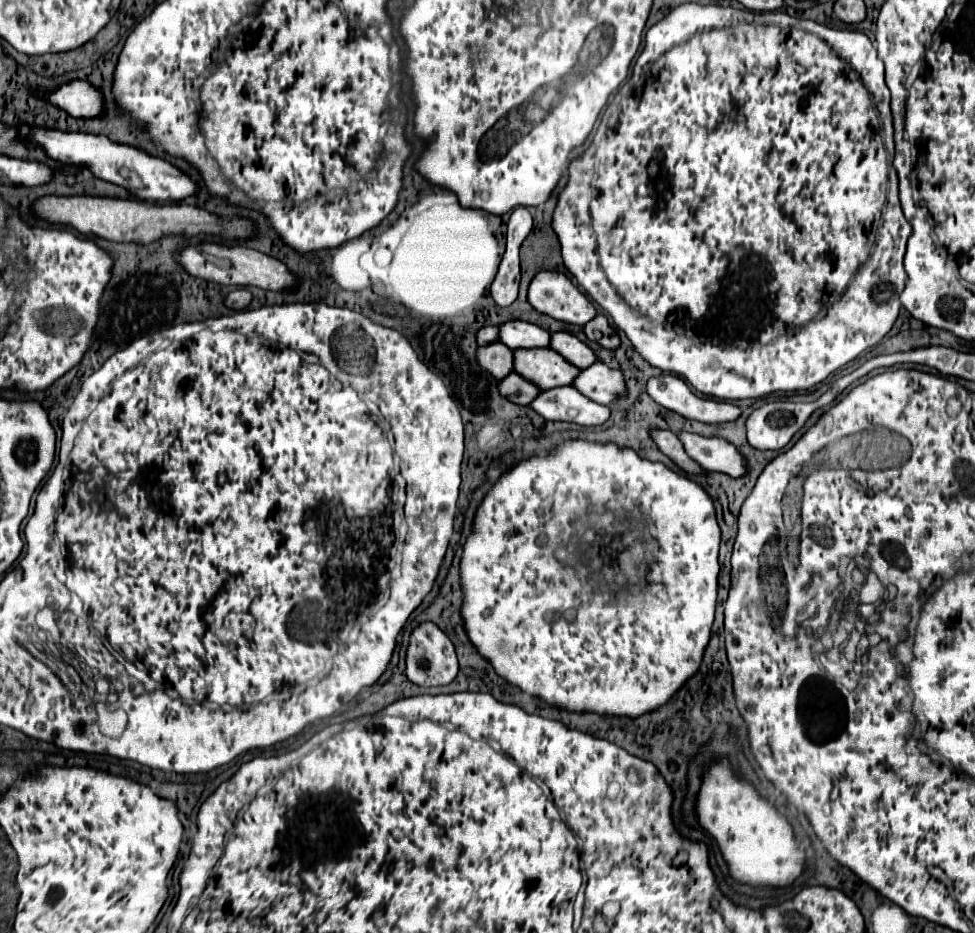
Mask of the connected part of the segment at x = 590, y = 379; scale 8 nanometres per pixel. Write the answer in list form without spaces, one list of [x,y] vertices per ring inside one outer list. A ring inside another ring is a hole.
[[[593,362],[589,368],[581,370],[573,380],[573,386],[587,398],[599,404],[611,404],[617,396],[625,392],[623,374],[605,366],[603,362]]]

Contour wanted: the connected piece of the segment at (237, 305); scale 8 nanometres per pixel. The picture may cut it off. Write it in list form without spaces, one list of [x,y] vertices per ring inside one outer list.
[[[233,290],[227,294],[227,298],[223,300],[223,304],[229,310],[243,310],[247,304],[251,302],[251,292],[249,290]]]

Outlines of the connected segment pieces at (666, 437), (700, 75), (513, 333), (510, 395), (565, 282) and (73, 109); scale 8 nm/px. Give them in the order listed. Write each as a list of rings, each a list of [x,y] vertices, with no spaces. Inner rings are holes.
[[[651,428],[649,434],[651,434],[653,442],[659,446],[659,450],[661,450],[665,456],[669,456],[677,466],[681,466],[685,472],[689,472],[689,474],[699,474],[699,472],[701,472],[699,464],[693,462],[693,460],[685,454],[683,444],[679,442],[679,438],[677,438],[671,430]]]
[[[685,3],[673,8],[663,20],[647,30],[645,48],[633,68],[639,80],[629,78],[617,90],[615,98],[605,108],[599,128],[593,136],[595,146],[589,146],[579,158],[571,160],[567,186],[559,194],[553,212],[551,226],[561,242],[565,268],[577,278],[579,286],[609,312],[613,324],[621,332],[625,332],[633,348],[651,366],[661,368],[663,372],[677,374],[685,378],[697,392],[721,400],[757,399],[779,391],[806,392],[813,384],[823,382],[831,372],[855,360],[863,350],[879,344],[881,338],[893,328],[901,310],[899,294],[903,292],[907,282],[903,258],[907,240],[913,230],[901,210],[899,180],[892,166],[895,143],[891,94],[885,86],[883,62],[879,60],[871,40],[861,32],[833,30],[811,20],[807,20],[807,30],[803,30],[799,22],[801,20],[798,17],[783,11],[758,13],[715,3]],[[599,264],[603,264],[603,272],[607,272],[607,278],[605,274],[601,274]],[[877,268],[879,278],[873,286],[873,270],[877,272]],[[611,286],[631,308],[627,308],[627,304],[623,304],[623,300],[615,296],[615,290]]]
[[[511,320],[499,324],[499,342],[503,342],[507,348],[547,348],[549,346],[549,332],[523,322],[523,320]]]
[[[511,372],[511,374],[505,376],[503,380],[499,380],[497,386],[499,386],[499,394],[501,394],[501,396],[505,396],[509,402],[521,404],[521,406],[529,404],[529,402],[539,394],[539,390],[531,386],[531,382],[523,380],[523,378],[521,378],[519,374],[515,374],[515,372]]]
[[[537,272],[529,284],[527,300],[537,312],[567,324],[583,326],[597,314],[589,298],[561,272]]]
[[[75,80],[63,84],[59,90],[43,94],[51,104],[63,108],[67,114],[75,118],[93,118],[101,114],[103,100],[101,94],[85,80]]]

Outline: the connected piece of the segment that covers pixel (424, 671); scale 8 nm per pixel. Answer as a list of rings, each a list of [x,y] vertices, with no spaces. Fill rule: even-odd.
[[[423,622],[419,626],[413,628],[411,636],[409,636],[409,646],[407,646],[407,668],[405,674],[407,678],[417,684],[417,686],[445,686],[449,684],[457,672],[457,656],[455,656],[455,648],[453,642],[447,638],[447,634],[433,622]]]

